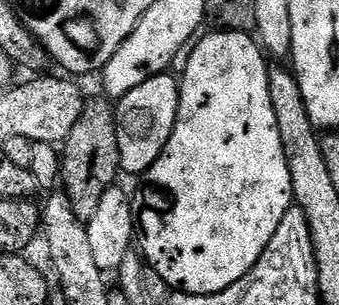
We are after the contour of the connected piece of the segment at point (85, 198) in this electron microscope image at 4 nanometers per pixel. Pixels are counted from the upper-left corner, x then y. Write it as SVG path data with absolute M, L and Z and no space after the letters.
M105 97L90 98L82 115L76 120L76 126L66 137L61 147L62 177L60 186L68 196L76 216L88 220L96 212L104 192L115 185L120 178L120 144L116 136L118 120L116 110Z

